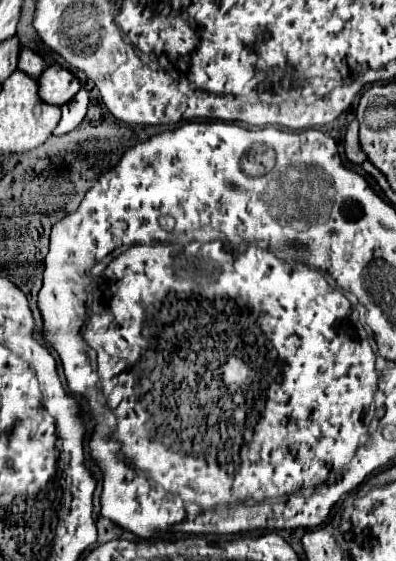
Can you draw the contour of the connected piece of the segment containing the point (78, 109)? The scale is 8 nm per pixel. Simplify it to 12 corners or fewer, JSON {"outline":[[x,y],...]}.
{"outline":[[80,89],[62,109],[54,135],[78,127],[88,109],[88,93]]}

